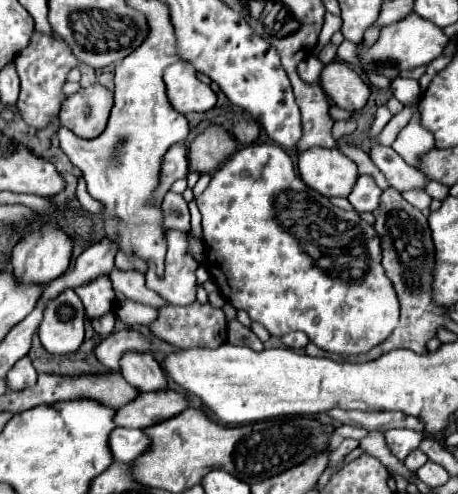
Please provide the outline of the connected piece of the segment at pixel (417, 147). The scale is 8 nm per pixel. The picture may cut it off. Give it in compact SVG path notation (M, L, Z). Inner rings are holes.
M419 116L411 118L409 124L399 132L397 140L393 142L393 150L411 166L417 164L417 158L431 150L435 146L435 140L433 140L433 134L427 132L421 122L419 122Z

